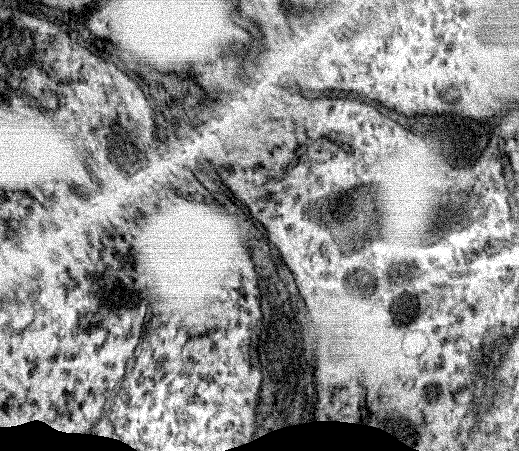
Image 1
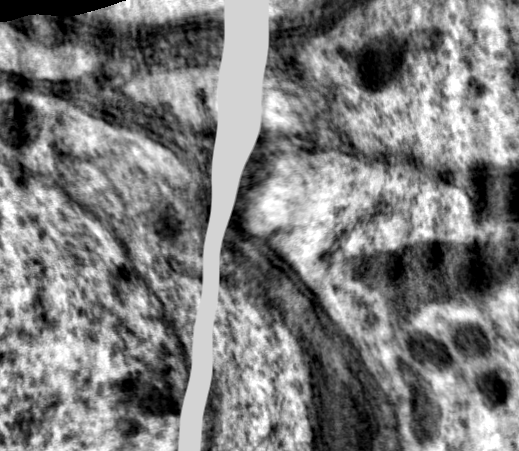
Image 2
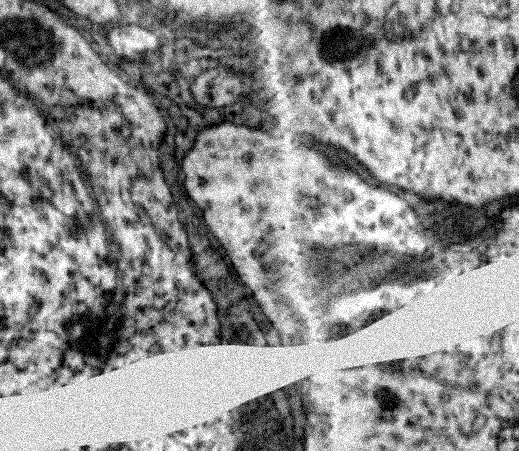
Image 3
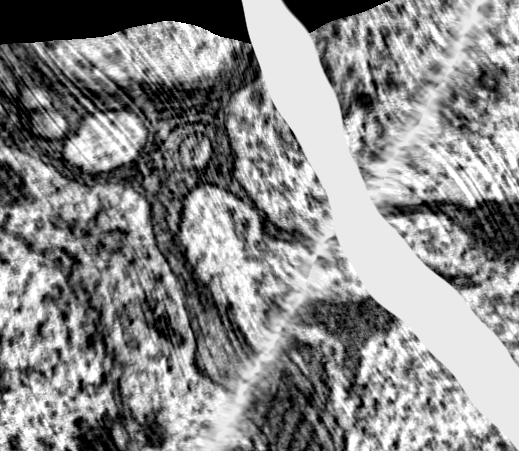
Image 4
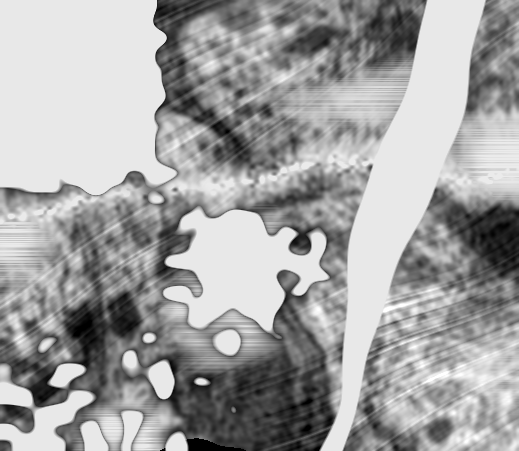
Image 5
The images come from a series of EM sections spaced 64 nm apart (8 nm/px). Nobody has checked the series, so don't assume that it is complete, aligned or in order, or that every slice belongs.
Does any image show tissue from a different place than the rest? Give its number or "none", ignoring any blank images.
none

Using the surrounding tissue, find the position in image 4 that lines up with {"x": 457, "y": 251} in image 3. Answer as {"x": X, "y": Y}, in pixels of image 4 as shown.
{"x": 511, "y": 252}

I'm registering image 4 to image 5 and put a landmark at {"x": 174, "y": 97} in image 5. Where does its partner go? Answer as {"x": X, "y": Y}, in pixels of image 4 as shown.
{"x": 212, "y": 170}

